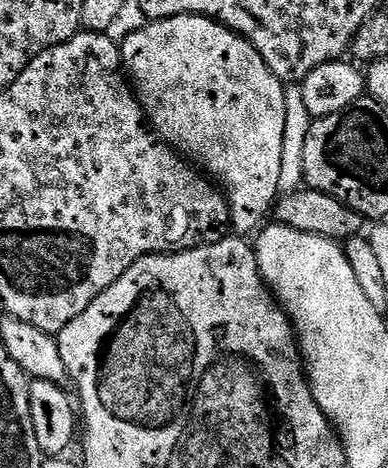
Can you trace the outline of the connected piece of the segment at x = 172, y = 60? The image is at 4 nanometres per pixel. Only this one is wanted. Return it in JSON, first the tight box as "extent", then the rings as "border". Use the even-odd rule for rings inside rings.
{"extent":[120,16,287,234],"border":[[[168,16],[165,20],[155,20],[146,23],[146,28],[133,32],[124,41],[120,41],[121,62],[132,87],[137,94],[137,101],[153,129],[162,140],[168,142],[176,151],[191,158],[194,165],[200,166],[223,189],[229,201],[229,218],[231,228],[237,234],[256,233],[270,219],[275,208],[275,201],[280,193],[279,178],[282,173],[284,126],[287,125],[285,105],[286,85],[267,66],[267,62],[259,54],[259,50],[244,36],[212,20],[210,16]]]}

